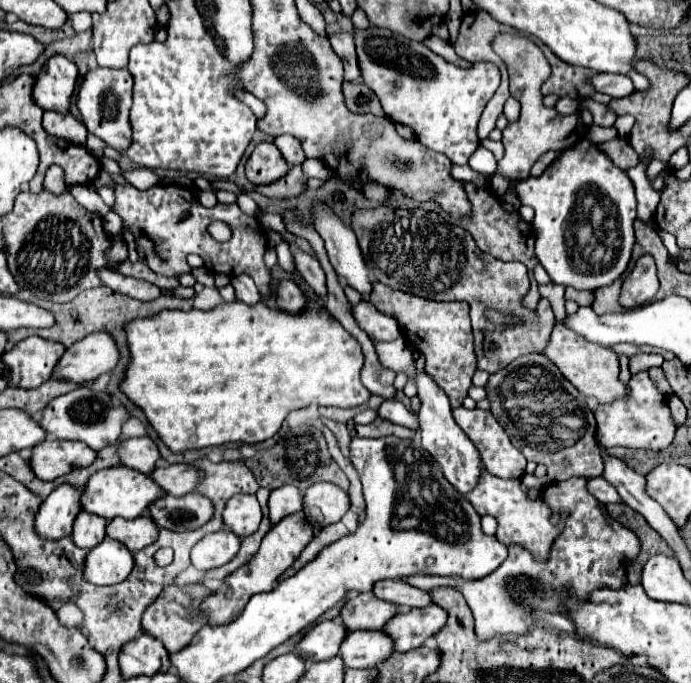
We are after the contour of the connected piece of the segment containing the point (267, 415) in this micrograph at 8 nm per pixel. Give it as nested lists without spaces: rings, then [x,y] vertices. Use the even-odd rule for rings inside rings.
[[[302,292],[304,300],[308,302],[308,306],[298,312],[298,314],[288,314],[282,310],[274,310],[268,306],[248,306],[240,300],[234,300],[230,304],[218,304],[212,310],[164,310],[160,314],[156,314],[154,318],[148,320],[132,320],[132,324],[128,324],[126,332],[128,332],[128,346],[130,346],[130,354],[132,354],[132,362],[126,370],[126,378],[122,382],[122,390],[124,394],[138,404],[144,412],[146,418],[150,420],[150,424],[154,426],[154,430],[160,434],[160,438],[164,440],[166,446],[170,446],[172,452],[184,452],[190,448],[206,448],[206,446],[220,446],[226,442],[244,442],[244,444],[256,444],[256,442],[264,442],[268,438],[272,438],[282,422],[286,420],[286,416],[292,410],[304,408],[308,404],[316,404],[316,406],[336,406],[336,408],[356,408],[368,402],[370,398],[370,390],[360,382],[360,370],[364,364],[364,354],[360,348],[360,342],[342,328],[342,324],[338,320],[332,318],[332,314],[322,306],[320,298],[310,296],[308,292]]]

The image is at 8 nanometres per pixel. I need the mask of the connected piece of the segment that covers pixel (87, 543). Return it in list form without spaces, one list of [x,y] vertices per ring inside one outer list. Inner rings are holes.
[[[80,512],[74,520],[72,540],[78,548],[92,550],[106,538],[106,526],[108,526],[106,518],[92,516],[90,512]]]

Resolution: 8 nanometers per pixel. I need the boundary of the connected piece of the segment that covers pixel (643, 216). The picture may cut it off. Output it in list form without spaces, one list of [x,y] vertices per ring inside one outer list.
[[[638,164],[636,168],[630,168],[626,172],[630,180],[634,182],[636,188],[636,198],[638,198],[638,220],[644,224],[652,226],[654,224],[654,210],[660,200],[660,192],[652,188],[652,182],[646,178],[646,166]]]

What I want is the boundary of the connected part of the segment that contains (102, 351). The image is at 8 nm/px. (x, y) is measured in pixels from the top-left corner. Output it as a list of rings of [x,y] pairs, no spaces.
[[[94,332],[72,344],[58,362],[54,370],[56,378],[78,380],[78,384],[92,382],[100,374],[114,370],[120,360],[118,346],[114,338],[104,332]]]

